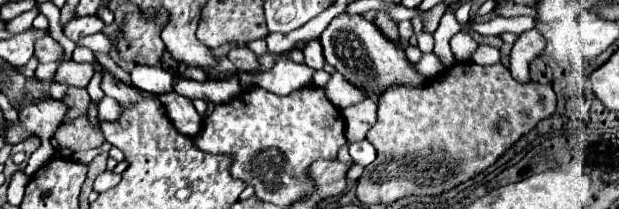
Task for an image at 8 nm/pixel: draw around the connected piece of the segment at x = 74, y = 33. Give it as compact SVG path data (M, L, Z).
M87 16L87 18L73 18L69 20L65 26L63 26L63 34L77 42L79 38L83 36L89 36L89 34L95 34L95 32L101 32L103 30L103 22L97 18L97 16Z

